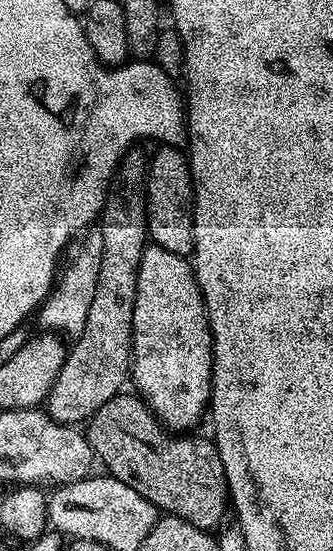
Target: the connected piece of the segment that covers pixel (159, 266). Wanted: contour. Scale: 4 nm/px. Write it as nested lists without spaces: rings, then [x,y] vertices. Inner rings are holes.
[[[151,243],[145,245],[142,251],[142,259],[138,267],[138,279],[136,280],[136,294],[134,295],[134,323],[132,324],[132,363],[130,366],[130,381],[135,392],[143,399],[145,405],[151,409],[153,416],[168,431],[192,431],[200,421],[200,416],[205,416],[212,400],[212,332],[208,326],[208,312],[204,306],[204,296],[196,282],[196,270],[193,269],[191,260],[179,257],[162,247]]]

